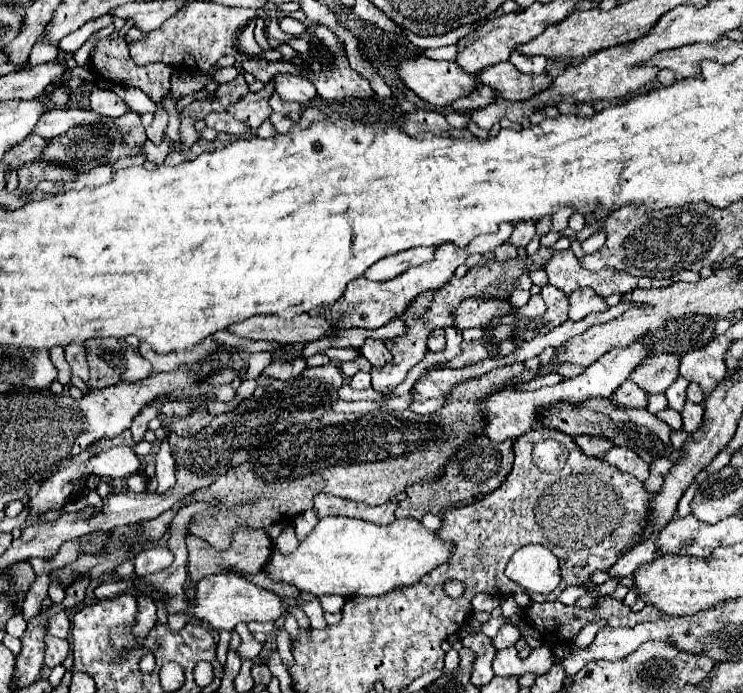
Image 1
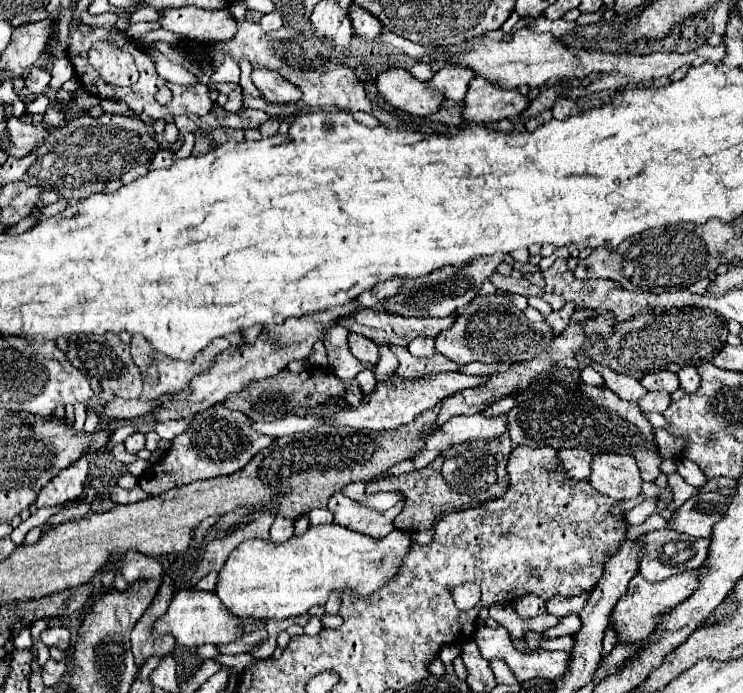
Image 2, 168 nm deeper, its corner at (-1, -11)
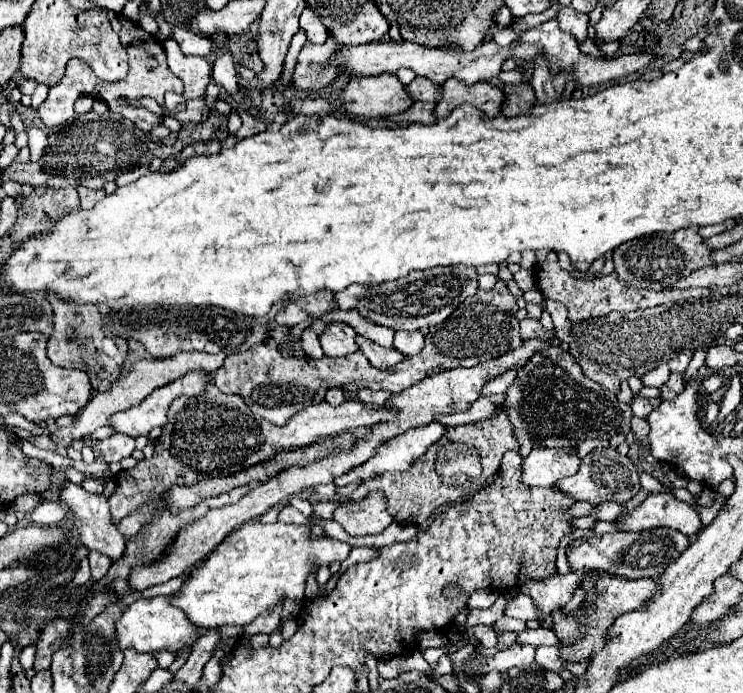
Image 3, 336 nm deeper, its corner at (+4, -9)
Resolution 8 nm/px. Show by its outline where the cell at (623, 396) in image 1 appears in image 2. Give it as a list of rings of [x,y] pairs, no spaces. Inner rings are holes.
[[[646,393],[642,399],[636,401],[642,413],[662,413],[670,405],[670,395],[668,393]]]

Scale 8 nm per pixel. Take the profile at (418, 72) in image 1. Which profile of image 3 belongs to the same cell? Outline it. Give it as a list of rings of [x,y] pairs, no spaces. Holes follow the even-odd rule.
[[[391,73],[351,79],[341,93],[343,109],[349,117],[389,117],[409,109],[413,99],[401,81]]]

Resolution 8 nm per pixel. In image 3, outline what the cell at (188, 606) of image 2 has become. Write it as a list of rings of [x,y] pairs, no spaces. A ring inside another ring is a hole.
[[[151,597],[151,599],[137,599],[131,605],[127,605],[115,625],[117,633],[117,645],[119,649],[129,649],[133,647],[137,653],[151,653],[155,649],[181,649],[185,645],[193,645],[193,639],[197,637],[195,633],[197,627],[191,625],[191,621],[185,617],[185,613],[177,607],[171,605],[171,597]]]

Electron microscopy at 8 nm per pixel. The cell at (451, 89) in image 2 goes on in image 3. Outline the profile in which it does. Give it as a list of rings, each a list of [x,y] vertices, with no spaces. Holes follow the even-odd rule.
[[[415,77],[405,89],[409,93],[409,97],[413,97],[413,101],[437,101],[439,99],[439,85],[435,85],[433,81],[425,79],[425,77]]]

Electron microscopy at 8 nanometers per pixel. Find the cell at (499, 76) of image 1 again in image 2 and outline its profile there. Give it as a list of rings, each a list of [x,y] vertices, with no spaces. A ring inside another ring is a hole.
[[[474,77],[464,99],[464,121],[488,123],[520,115],[528,107],[528,99],[518,89],[504,89],[488,79]]]

